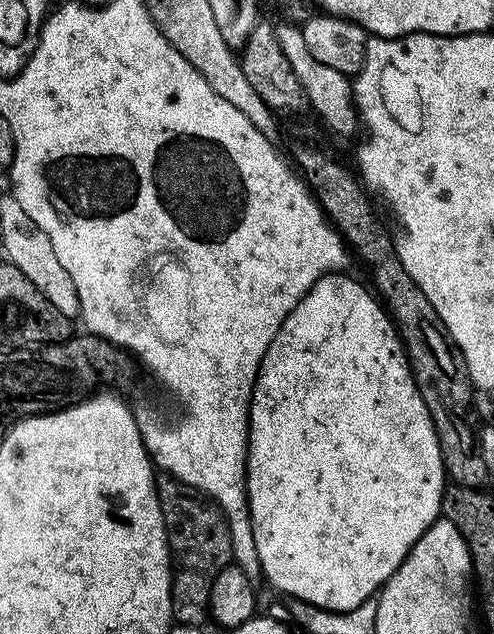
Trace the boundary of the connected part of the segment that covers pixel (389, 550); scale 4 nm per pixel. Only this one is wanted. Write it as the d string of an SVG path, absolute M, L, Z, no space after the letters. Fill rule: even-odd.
M348 273L322 275L318 282L308 290L306 297L302 297L302 301L298 301L298 305L294 305L294 309L288 314L286 321L282 321L274 341L270 341L270 349L266 349L266 357L260 362L260 372L256 375L256 384L252 390L252 400L248 406L248 459L246 461L246 473L244 474L244 488L248 494L248 514L252 517L254 549L258 549L260 575L263 578L268 578L269 585L274 590L281 591L284 597L301 599L310 605L321 607L327 611L358 609L358 605L362 605L379 592L384 582L398 569L400 560L408 556L408 550L418 541L418 537L422 537L422 533L426 533L428 524L441 518L440 502L444 496L444 488L446 486L446 472L444 462L440 456L436 426L432 424L432 414L426 409L426 405L418 393L416 382L412 376L412 368L408 366L408 357L404 353L404 344L401 343L399 335L396 334L396 324L392 322L389 312L382 306L381 300L369 288L368 291L362 284L355 283L348 276Z

